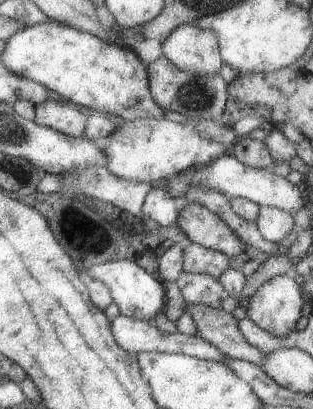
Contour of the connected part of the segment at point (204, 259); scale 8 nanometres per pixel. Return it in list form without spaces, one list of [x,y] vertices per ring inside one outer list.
[[[187,241],[183,270],[196,274],[208,274],[219,280],[224,271],[230,268],[241,269],[242,265],[250,259],[251,254],[246,251],[236,258],[230,258],[220,250],[212,250],[207,246]]]

